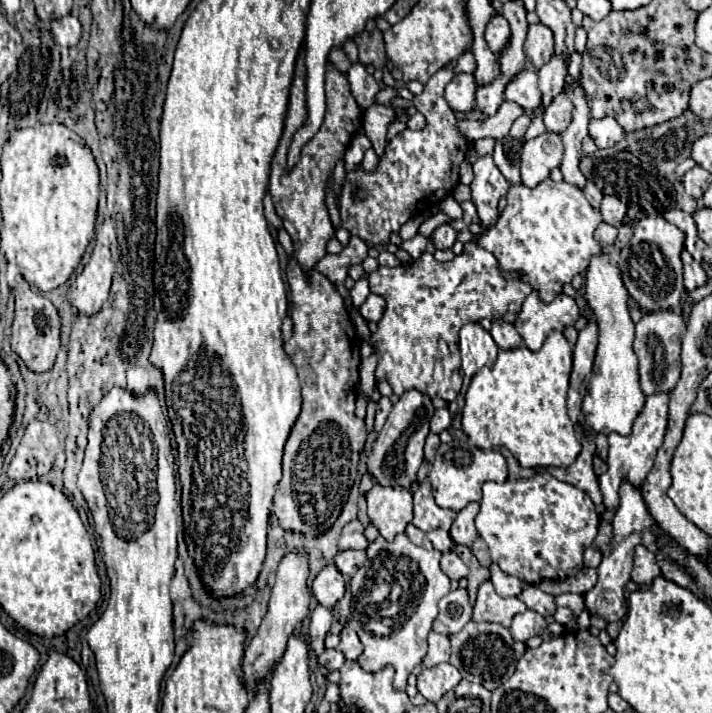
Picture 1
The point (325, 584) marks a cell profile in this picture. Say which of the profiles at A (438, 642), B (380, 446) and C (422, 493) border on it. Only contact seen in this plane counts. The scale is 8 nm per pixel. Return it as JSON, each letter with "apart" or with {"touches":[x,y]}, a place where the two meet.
{"A":"apart","B":"apart","C":"apart"}

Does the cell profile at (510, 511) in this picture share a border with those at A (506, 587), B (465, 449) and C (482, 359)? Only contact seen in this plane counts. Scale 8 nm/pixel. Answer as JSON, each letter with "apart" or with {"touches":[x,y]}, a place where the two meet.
{"A":{"touches":[507,573]},"B":{"touches":[489,481]},"C":"apart"}

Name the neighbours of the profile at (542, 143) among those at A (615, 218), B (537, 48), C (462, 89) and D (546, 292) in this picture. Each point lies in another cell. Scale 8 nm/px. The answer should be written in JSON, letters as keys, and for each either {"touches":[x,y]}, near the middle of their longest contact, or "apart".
{"A":"apart","B":"apart","C":"apart","D":{"touches":[535,185]}}

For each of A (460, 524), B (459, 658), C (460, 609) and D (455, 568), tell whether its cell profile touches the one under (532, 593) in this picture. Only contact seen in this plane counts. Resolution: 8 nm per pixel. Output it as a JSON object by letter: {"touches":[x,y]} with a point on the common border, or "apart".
{"A":"apart","B":"apart","C":"apart","D":"apart"}

